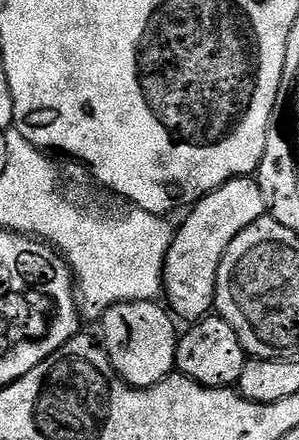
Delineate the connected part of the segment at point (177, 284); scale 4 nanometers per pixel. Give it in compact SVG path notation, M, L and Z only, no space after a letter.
M255 177L231 178L226 184L219 186L214 192L210 192L205 198L200 199L191 207L188 219L173 233L172 243L168 249L168 255L164 261L164 289L163 297L168 297L166 306L177 319L185 318L185 323L199 322L213 313L216 305L216 281L218 280L218 268L222 264L222 256L226 256L226 248L254 220L265 217L264 197L259 181Z

